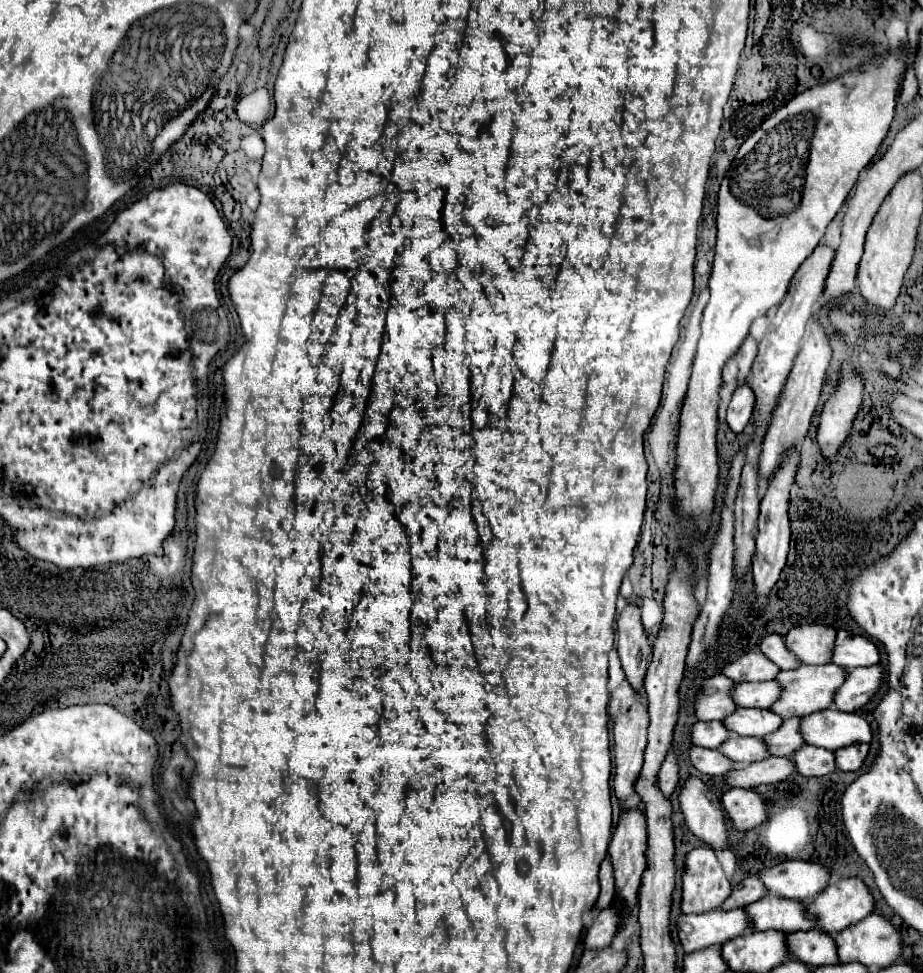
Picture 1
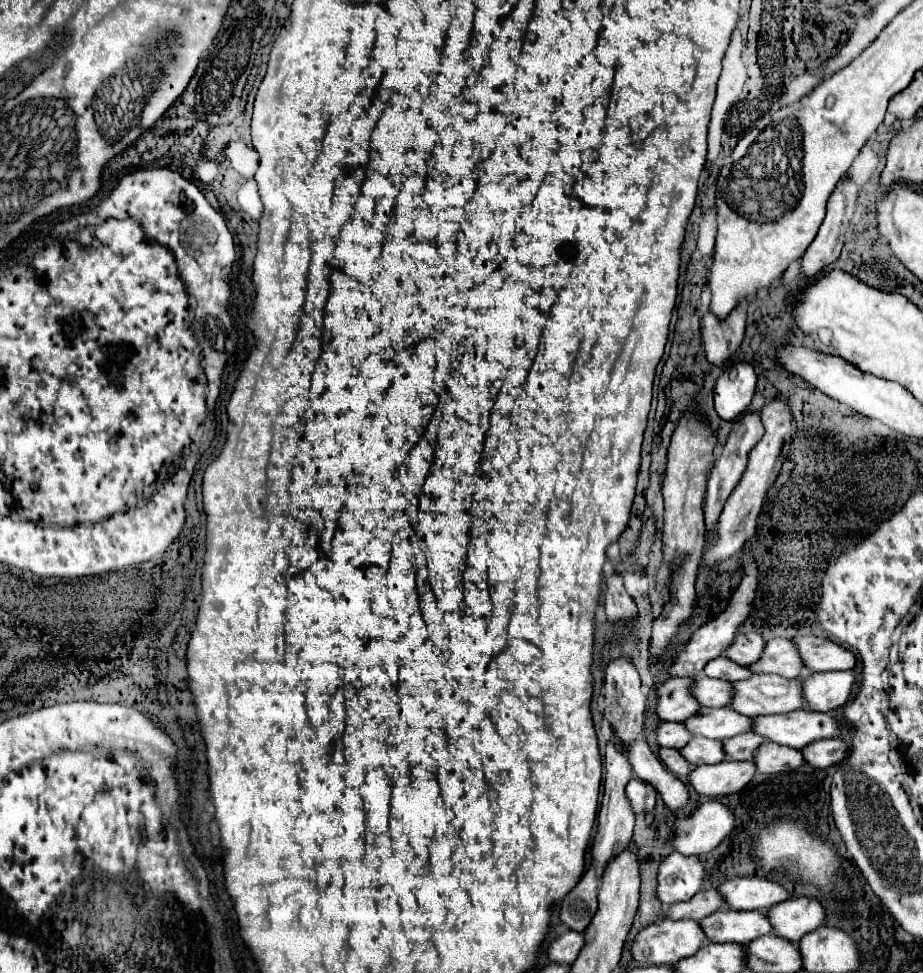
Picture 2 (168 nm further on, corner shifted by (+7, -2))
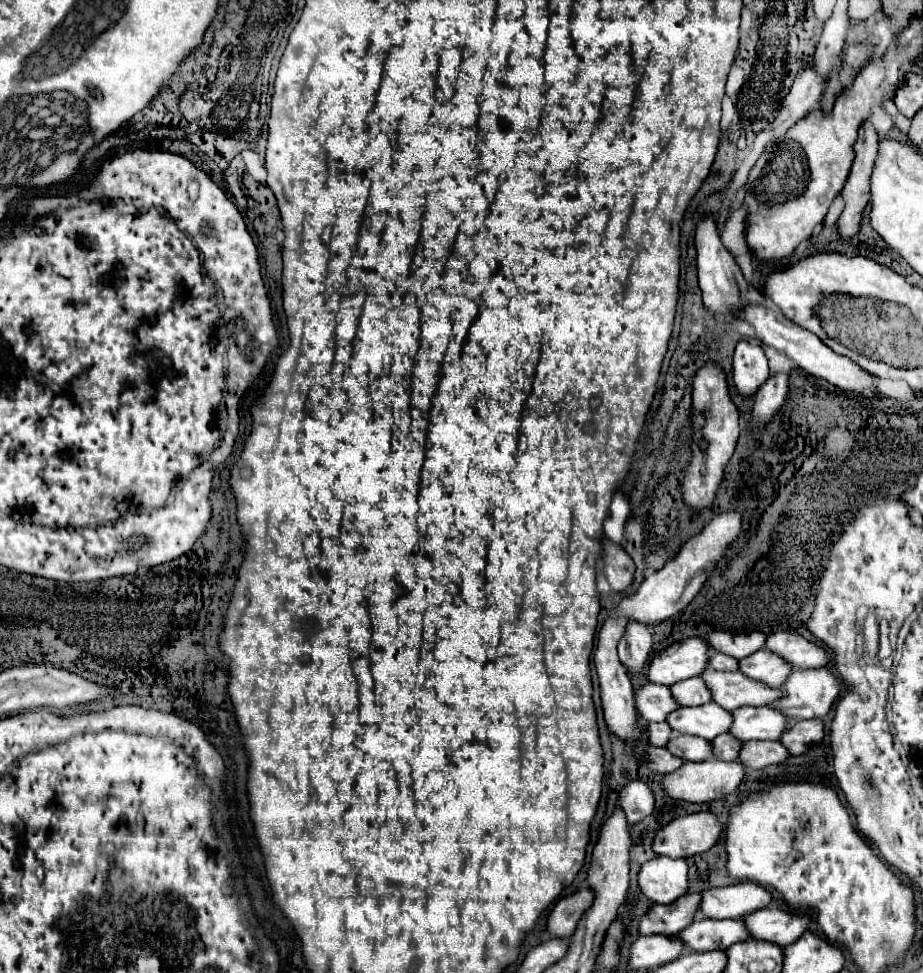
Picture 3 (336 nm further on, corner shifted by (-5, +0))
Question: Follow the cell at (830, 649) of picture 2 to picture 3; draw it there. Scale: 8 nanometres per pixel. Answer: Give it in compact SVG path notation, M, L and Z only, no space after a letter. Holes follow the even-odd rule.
M789 631L767 635L765 649L781 655L793 669L817 669L827 663L827 655L817 643Z

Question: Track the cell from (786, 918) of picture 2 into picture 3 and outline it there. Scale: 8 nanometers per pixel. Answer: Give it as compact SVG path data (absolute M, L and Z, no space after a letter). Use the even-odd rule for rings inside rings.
M765 907L743 917L743 923L751 939L769 941L779 947L785 947L795 943L803 935L809 921L801 913L783 911L777 907Z

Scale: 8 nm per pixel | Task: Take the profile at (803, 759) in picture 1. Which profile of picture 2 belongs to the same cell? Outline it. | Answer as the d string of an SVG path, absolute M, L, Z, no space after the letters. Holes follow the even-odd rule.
M763 743L757 753L755 753L755 765L759 773L785 773L785 771L795 771L805 765L805 757L801 757L801 751L789 749L785 745L777 743Z

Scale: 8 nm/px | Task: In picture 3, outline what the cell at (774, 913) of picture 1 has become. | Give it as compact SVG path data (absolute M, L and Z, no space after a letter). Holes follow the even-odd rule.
M695 919L675 937L693 953L705 953L725 951L733 943L749 939L749 933L741 919Z

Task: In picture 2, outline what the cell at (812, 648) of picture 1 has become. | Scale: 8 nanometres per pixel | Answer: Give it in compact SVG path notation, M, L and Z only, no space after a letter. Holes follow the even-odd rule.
M793 639L767 641L761 659L757 663L749 665L749 669L753 669L753 673L775 673L775 675L781 675L787 679L799 677L803 667L805 667L805 663L801 661L801 657L797 653L797 645L793 645Z

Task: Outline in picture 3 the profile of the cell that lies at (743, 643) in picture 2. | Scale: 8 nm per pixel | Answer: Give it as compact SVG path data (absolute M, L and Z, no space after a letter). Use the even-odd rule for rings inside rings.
M713 631L705 637L705 641L711 645L711 649L731 655L735 659L743 659L765 645L765 635L761 631L751 633L729 633L729 631Z

